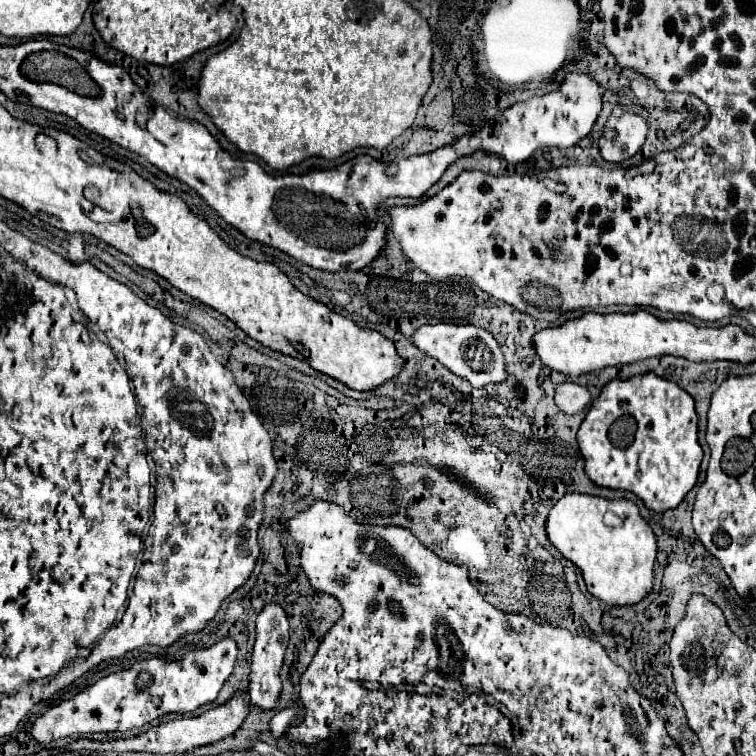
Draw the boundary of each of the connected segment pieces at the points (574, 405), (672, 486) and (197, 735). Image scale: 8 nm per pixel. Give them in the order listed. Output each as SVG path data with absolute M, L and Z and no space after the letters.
M565 381L565 383L561 383L561 385L557 387L555 403L557 403L557 407L559 407L563 413L569 413L569 415L581 413L583 407L585 407L589 401L591 401L591 393L589 393L585 387L577 385L577 383Z
M655 373L613 379L593 401L579 427L577 441L585 457L585 471L593 483L635 493L647 509L665 513L675 509L697 483L703 459L697 441L699 417L687 391Z
M237 691L231 695L231 699L227 703L223 703L211 711L205 711L199 717L183 717L183 719L167 721L167 723L151 727L137 736L105 743L108 743L108 751L117 753L147 751L147 753L159 753L159 755L169 755L169 753L179 755L179 753L191 751L199 745L209 745L209 743L215 743L215 741L231 735L231 733L235 733L243 725L243 721L247 719L249 711L251 711L249 699L245 697L243 691Z

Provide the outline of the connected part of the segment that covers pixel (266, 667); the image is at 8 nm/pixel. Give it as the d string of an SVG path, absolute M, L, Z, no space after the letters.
M267 603L263 611L257 615L255 625L255 647L253 647L253 665L251 665L251 683L249 683L249 699L259 709L273 709L277 703L277 697L281 693L281 681L279 681L279 669L283 663L283 655L289 641L289 623L285 611L275 605Z

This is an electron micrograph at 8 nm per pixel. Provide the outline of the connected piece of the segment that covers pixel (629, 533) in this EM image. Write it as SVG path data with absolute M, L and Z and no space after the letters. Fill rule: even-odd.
M565 493L551 509L545 529L551 545L581 569L587 591L593 597L609 605L631 605L651 591L657 541L633 501ZM607 511L615 513L621 525L605 525L603 517Z

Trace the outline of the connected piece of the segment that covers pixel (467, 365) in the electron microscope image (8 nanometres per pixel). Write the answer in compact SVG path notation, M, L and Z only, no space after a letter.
M439 323L439 325L423 325L413 335L413 345L437 359L455 375L467 379L473 387L485 387L489 383L501 383L505 379L505 365L503 355L493 339L493 335L475 325L455 325L455 323Z

